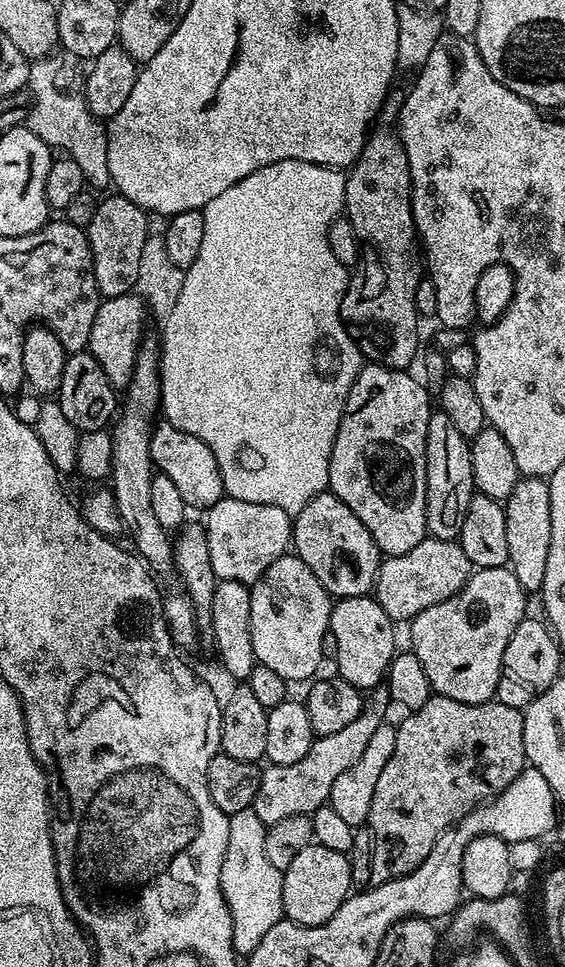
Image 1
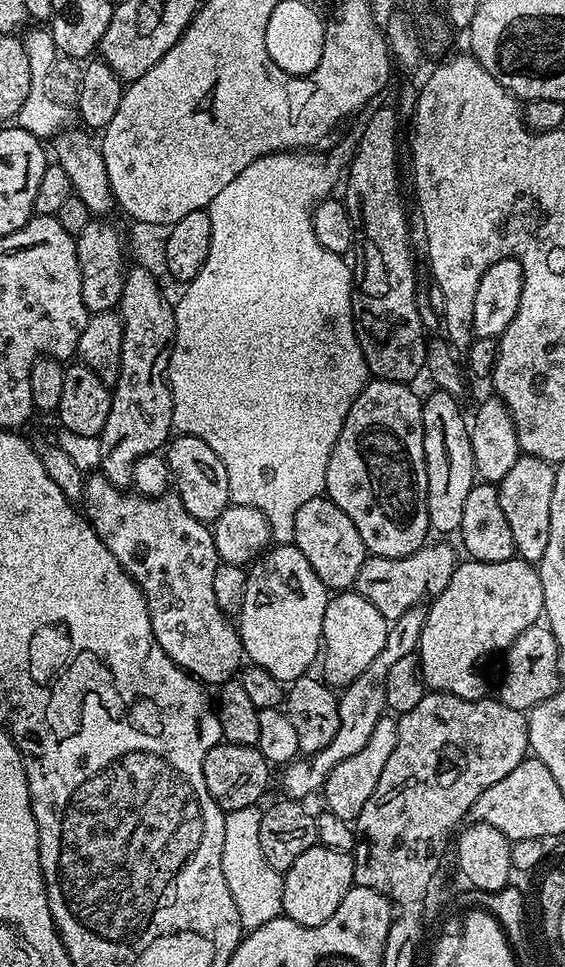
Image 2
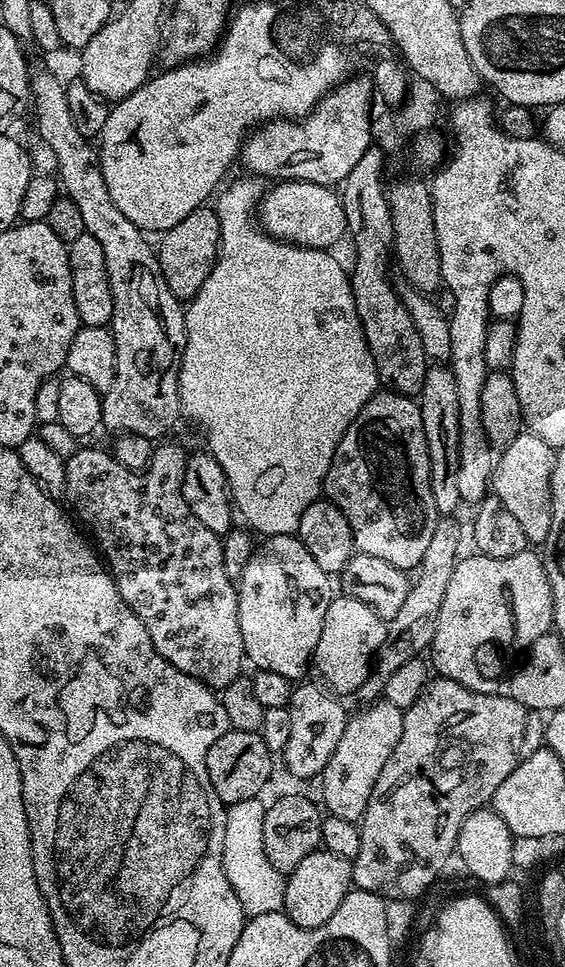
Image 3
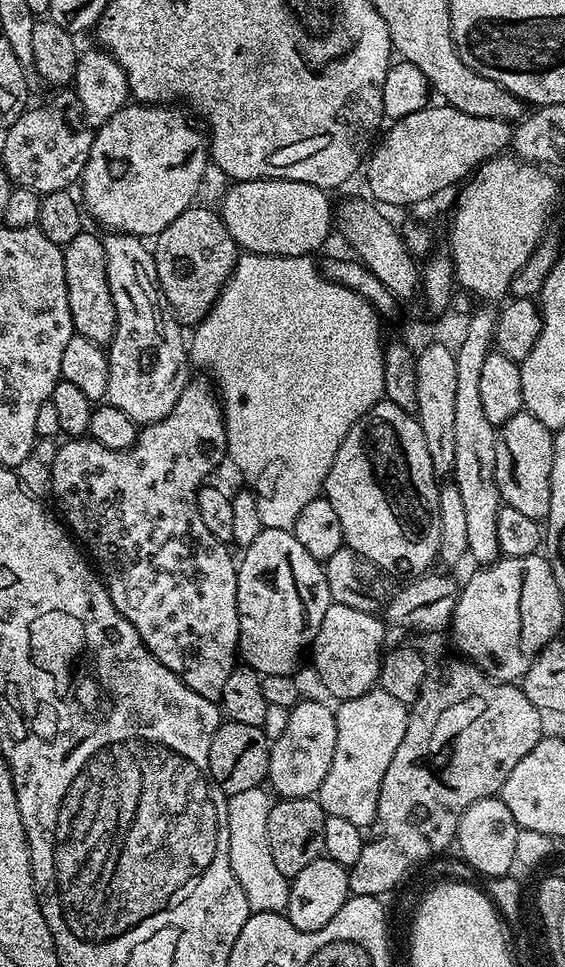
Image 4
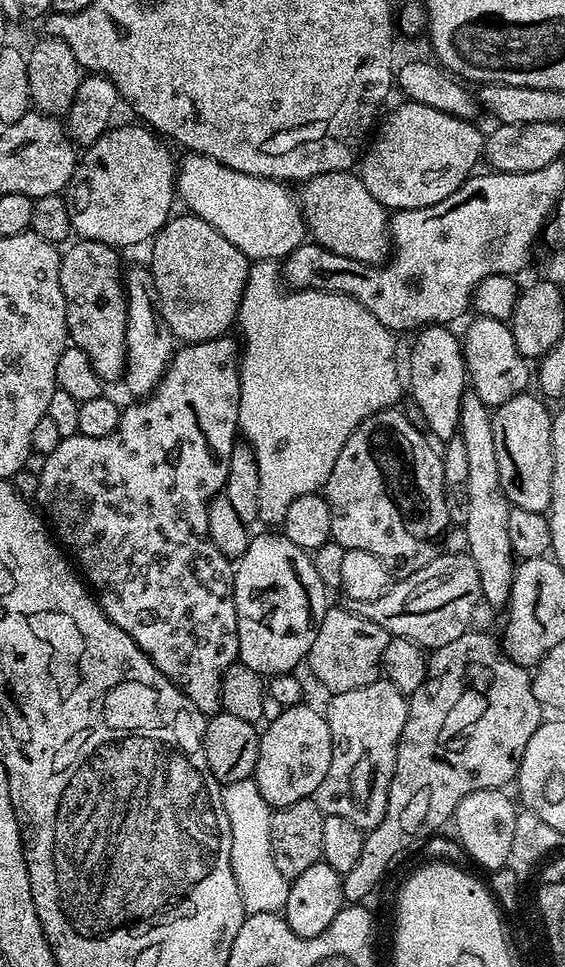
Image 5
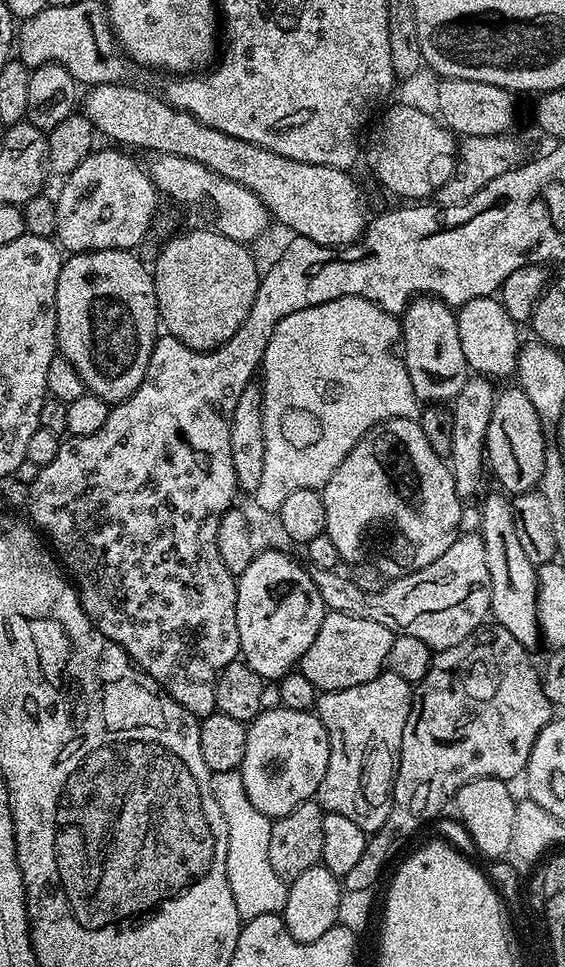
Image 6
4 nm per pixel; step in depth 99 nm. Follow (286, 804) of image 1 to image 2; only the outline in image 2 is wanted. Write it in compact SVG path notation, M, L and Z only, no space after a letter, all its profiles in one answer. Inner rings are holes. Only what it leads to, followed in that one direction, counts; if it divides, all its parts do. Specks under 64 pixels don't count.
M420 606L411 608L406 614L402 614L402 618L398 618L389 627L386 634L386 646L382 646L378 658L374 658L374 662L366 668L363 675L359 676L354 682L350 682L339 693L340 721L338 722L338 734L334 734L334 738L330 738L326 750L318 750L309 756L301 755L283 769L283 795L287 799L304 802L307 801L307 796L312 796L315 792L317 795L323 789L326 778L330 778L330 770L334 770L334 766L338 766L338 762L346 762L346 758L358 754L358 750L362 750L362 746L366 746L370 734L374 731L374 726L378 726L378 722L389 711L386 702L386 682L390 679L390 670L402 658L413 655L420 647L424 614L425 609Z

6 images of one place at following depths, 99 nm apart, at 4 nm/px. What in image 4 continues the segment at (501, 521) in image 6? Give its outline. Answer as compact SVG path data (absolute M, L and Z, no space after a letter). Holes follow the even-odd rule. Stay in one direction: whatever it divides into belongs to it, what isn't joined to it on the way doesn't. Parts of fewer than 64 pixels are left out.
M472 386L467 389L466 398L461 399L460 403L456 405L454 410L454 466L452 467L452 472L454 473L454 482L458 486L458 494L462 494L462 503L466 509L466 542L468 543L468 550L471 559L476 559L475 562L480 566L487 566L500 556L500 547L498 546L498 514L502 507L502 501L500 498L500 491L496 485L496 434L498 428L497 425L490 422L490 418L486 418L486 413L484 407L482 407L482 394L478 394L478 390Z

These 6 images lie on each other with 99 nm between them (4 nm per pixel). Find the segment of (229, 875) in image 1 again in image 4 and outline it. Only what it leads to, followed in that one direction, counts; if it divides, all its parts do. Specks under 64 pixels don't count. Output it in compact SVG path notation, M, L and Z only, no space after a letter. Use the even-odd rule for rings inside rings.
M259 786L228 796L226 822L230 830L230 870L234 870L234 878L238 878L242 894L246 894L249 913L283 913L288 906L290 880L289 877L282 875L278 866L274 866L274 854L270 854L268 819L274 800L263 790L264 788Z

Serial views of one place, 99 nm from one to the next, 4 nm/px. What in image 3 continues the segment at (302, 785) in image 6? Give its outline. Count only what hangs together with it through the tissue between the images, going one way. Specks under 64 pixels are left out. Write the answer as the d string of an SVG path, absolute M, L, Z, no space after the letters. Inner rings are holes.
M308 682L297 683L292 689L287 707L290 714L290 738L282 753L289 774L300 780L319 777L323 772L326 762L330 762L334 749L338 747L349 718L349 713L344 712L343 706L336 701L339 699L331 691L325 690L319 683L304 683Z

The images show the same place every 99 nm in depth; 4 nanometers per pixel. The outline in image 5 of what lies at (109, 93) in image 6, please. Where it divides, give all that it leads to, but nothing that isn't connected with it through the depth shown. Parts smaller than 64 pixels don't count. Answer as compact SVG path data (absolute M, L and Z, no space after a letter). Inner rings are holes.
M328 171L305 181L301 188L305 227L315 243L334 254L354 258L364 264L378 266L389 259L391 229L388 210L368 192L357 173Z

